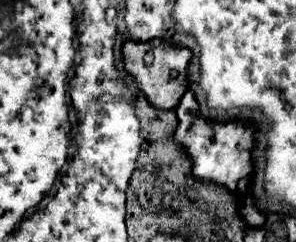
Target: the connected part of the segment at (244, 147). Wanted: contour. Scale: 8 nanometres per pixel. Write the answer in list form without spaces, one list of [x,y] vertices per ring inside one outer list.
[[[184,94],[178,108],[178,128],[174,132],[176,146],[184,148],[184,152],[192,160],[192,176],[198,182],[210,182],[216,186],[222,186],[226,190],[236,190],[240,180],[250,174],[250,148],[252,148],[252,130],[244,124],[210,124],[206,120],[200,120],[196,100],[192,94]]]

